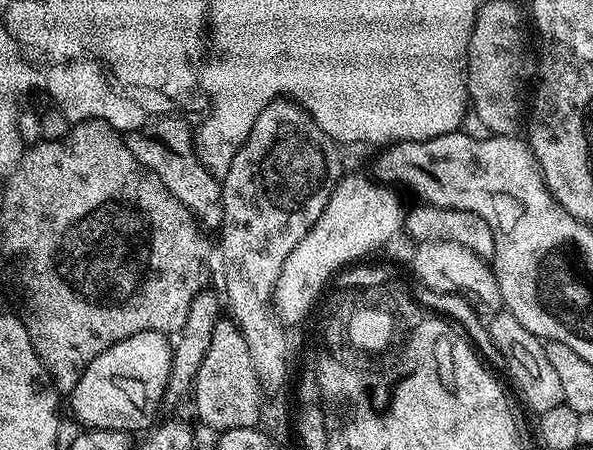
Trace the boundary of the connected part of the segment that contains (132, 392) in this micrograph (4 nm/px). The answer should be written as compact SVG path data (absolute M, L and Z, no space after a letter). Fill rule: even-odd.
M140 330L138 334L127 336L91 360L75 385L71 395L72 401L93 402L89 410L97 414L91 420L91 426L95 429L122 428L137 432L141 426L140 420L137 419L141 410L129 402L160 403L165 396L172 359L173 348L166 335L154 330Z

